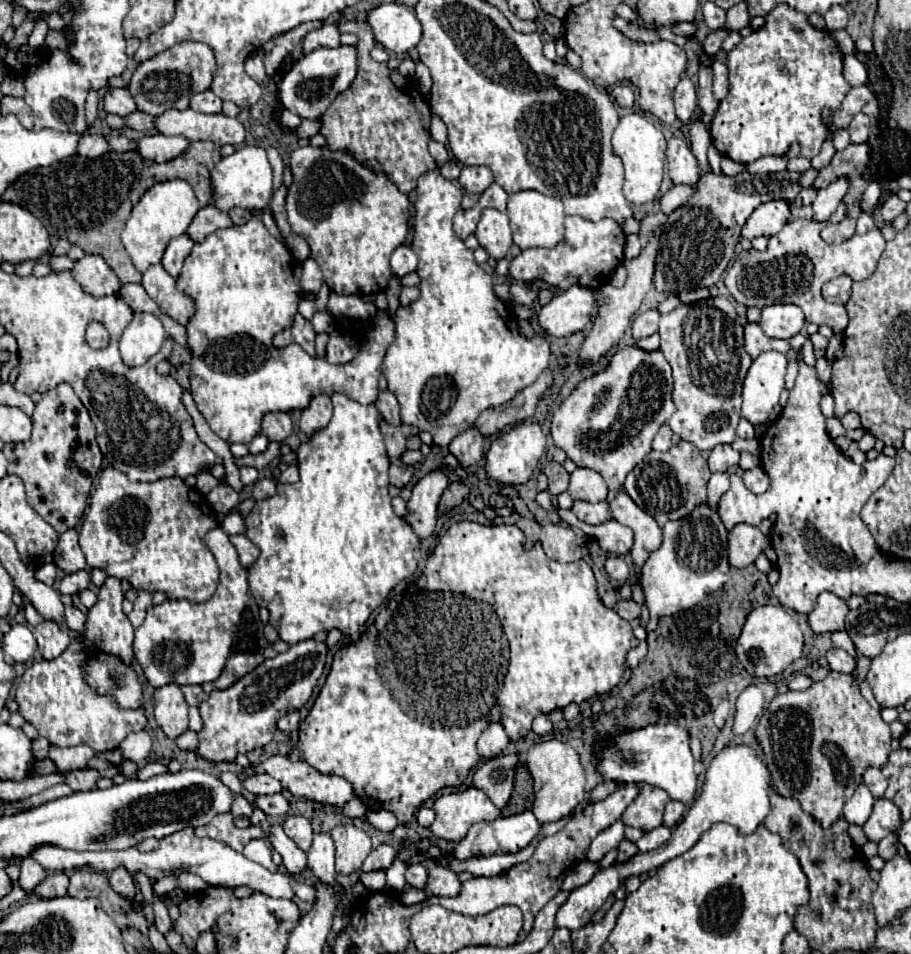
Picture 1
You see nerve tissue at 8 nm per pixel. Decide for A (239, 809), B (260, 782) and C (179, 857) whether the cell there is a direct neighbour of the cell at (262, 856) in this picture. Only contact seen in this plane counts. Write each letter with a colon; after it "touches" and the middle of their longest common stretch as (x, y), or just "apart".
A: apart
B: apart
C: touches (258, 863)

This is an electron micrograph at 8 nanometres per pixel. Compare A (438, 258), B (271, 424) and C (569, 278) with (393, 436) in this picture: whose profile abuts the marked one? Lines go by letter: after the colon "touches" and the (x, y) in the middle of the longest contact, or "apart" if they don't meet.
A: touches (411, 425)
B: apart
C: apart

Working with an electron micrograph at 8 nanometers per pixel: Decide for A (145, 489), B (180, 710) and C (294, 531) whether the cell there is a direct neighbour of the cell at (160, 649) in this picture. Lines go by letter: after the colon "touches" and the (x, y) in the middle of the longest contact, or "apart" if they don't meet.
A: touches (217, 566)
B: touches (169, 684)
C: touches (246, 575)

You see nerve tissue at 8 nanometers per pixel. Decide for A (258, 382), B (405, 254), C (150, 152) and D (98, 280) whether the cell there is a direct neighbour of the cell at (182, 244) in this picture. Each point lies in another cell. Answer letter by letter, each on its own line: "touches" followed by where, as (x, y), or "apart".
A: touches (184, 260)
B: apart
C: apart
D: apart

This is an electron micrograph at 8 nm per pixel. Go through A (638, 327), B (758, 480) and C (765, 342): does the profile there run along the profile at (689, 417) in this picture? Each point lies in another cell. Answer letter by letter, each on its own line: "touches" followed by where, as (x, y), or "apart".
A: touches (658, 323)
B: apart
C: touches (743, 343)

